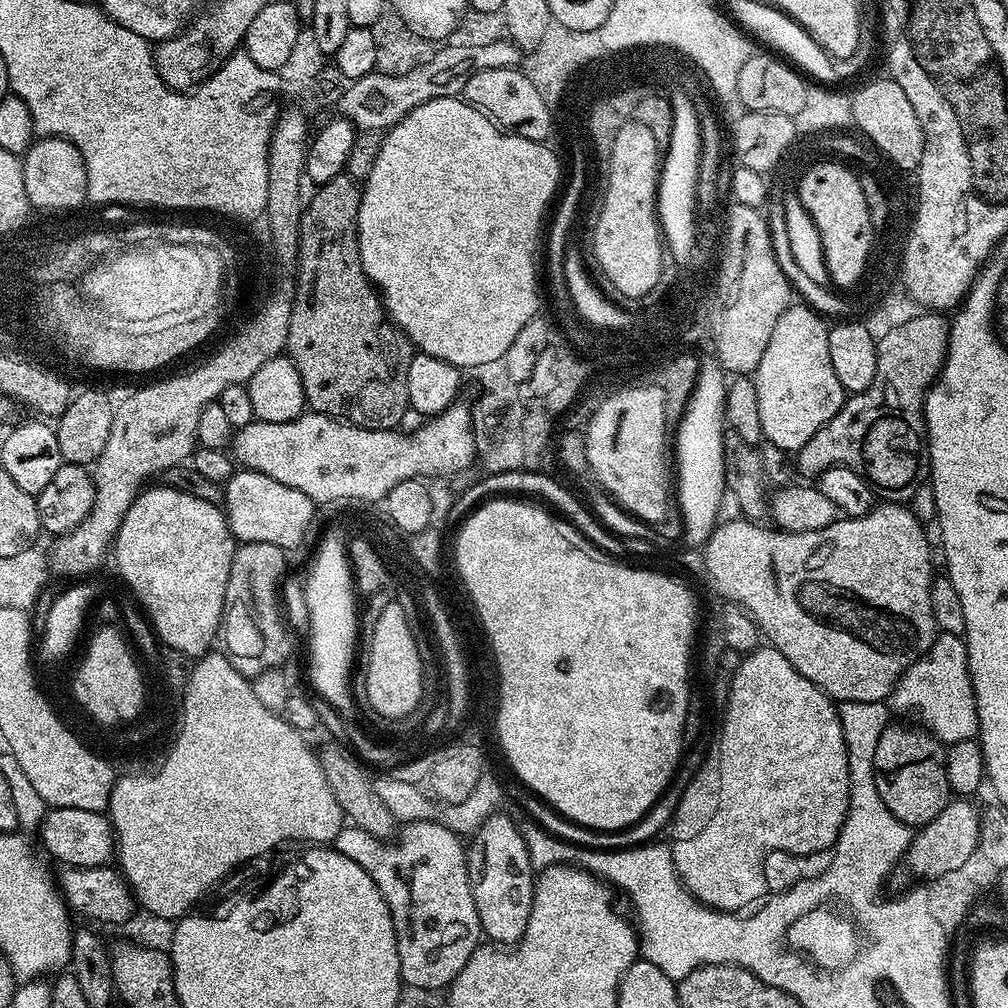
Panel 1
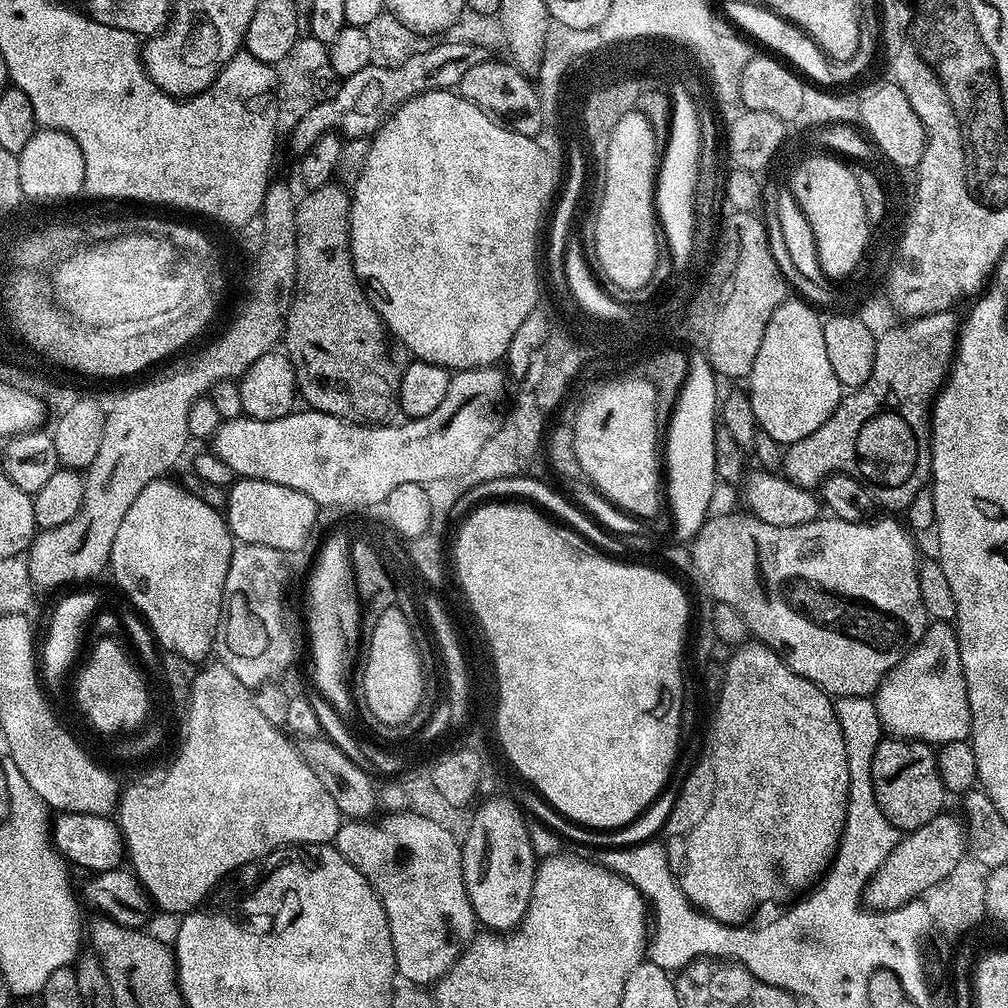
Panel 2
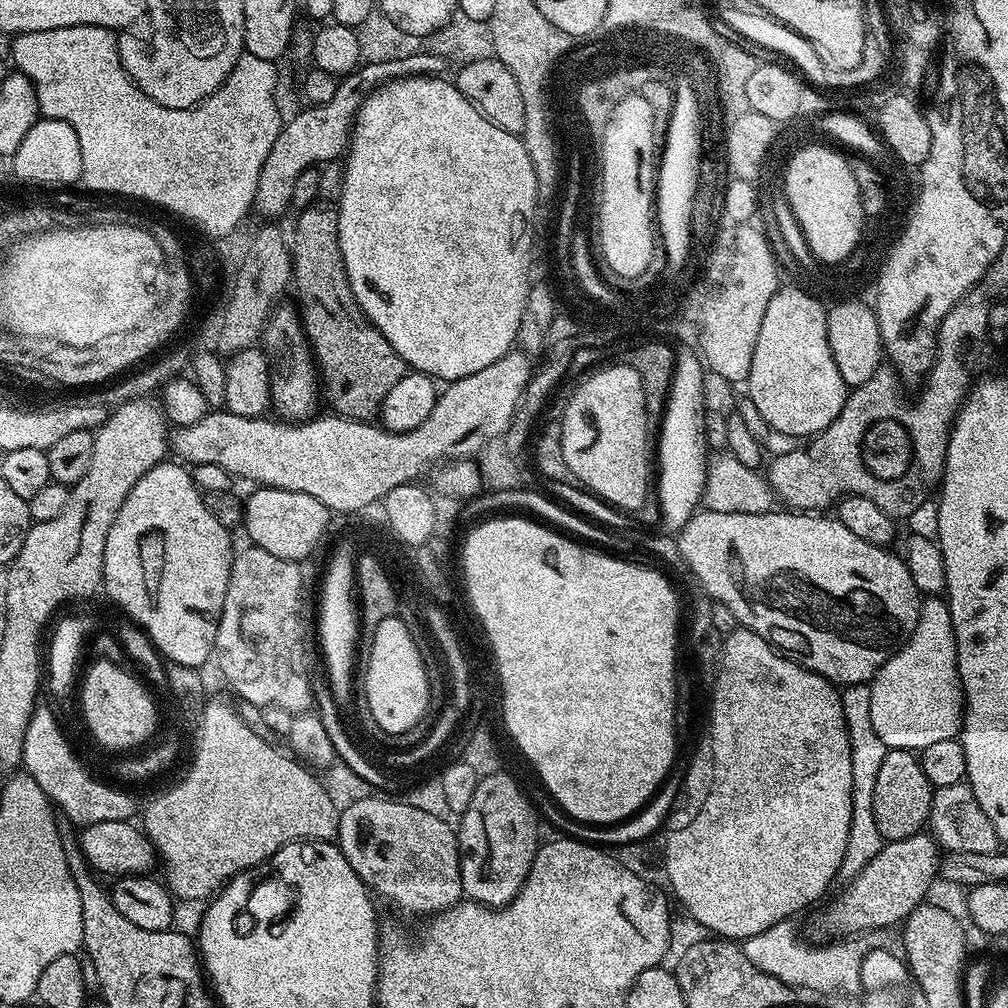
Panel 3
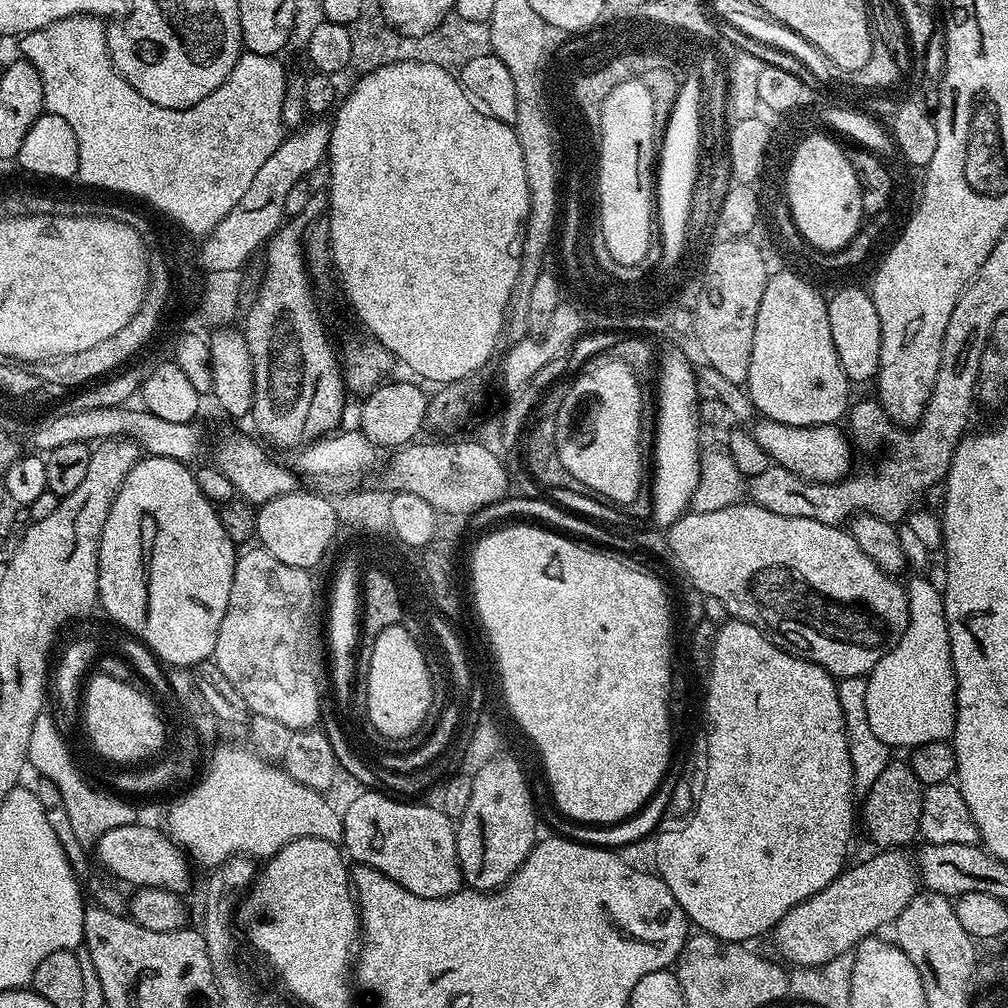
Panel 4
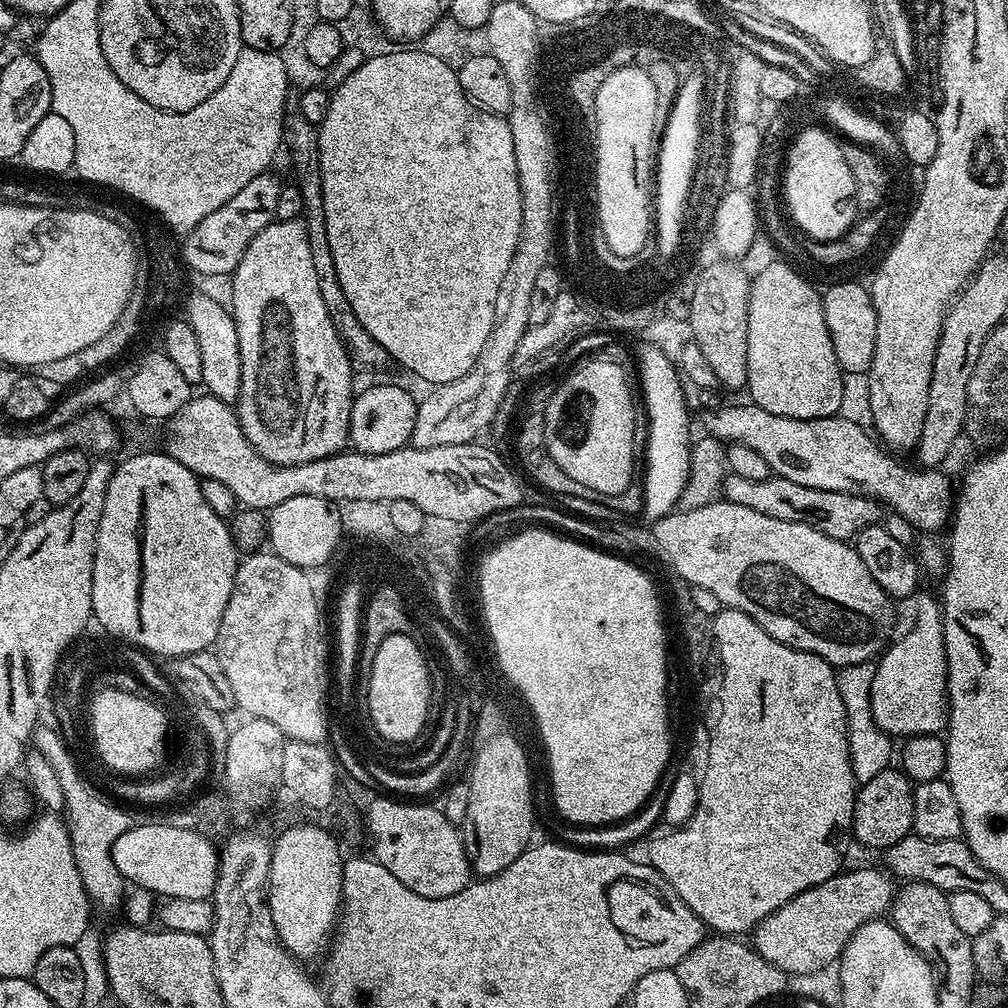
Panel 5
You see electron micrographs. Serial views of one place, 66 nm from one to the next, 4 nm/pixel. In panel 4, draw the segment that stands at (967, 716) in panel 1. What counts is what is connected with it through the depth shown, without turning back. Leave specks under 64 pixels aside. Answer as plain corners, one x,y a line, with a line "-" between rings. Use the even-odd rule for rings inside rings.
920,577
907,581
908,624
905,634
867,675
866,718
873,733
889,748
913,748
926,742
948,740
956,729
956,675
953,672
949,626
941,589

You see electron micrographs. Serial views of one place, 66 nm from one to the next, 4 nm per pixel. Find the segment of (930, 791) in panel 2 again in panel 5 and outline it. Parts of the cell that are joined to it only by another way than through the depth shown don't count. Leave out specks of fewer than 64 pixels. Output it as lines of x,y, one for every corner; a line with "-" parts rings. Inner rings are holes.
890,766
882,774
863,781
856,789
854,814
852,815
852,836
868,848
883,850
902,842
902,838
913,835
914,785
899,767

